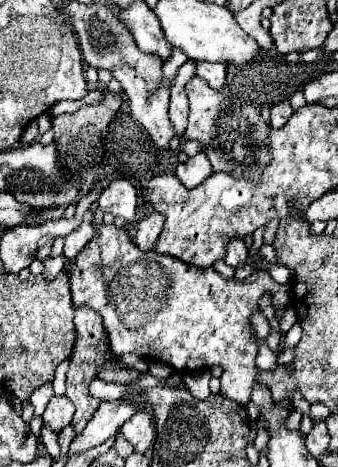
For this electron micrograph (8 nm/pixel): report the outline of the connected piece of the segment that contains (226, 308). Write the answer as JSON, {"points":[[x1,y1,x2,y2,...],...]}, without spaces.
{"points":[[100,224,94,228,94,236,84,246,84,250,74,260,74,270,68,274,72,304,84,304,96,310,104,318,104,328,110,336,110,348,116,356,136,354,146,360,158,360,172,366,178,372,184,370,200,370,222,366,222,394,238,404,248,404,252,388,256,386,256,354,258,344,254,340,254,330,250,324,250,316,260,312,258,300,262,294,272,296,272,304,276,310,284,308,292,300,292,288,276,284,266,270,256,270,244,282,222,278,214,272,214,268,200,270,196,266,188,266,186,262,164,256,158,252,140,252,128,232,124,228]]}

